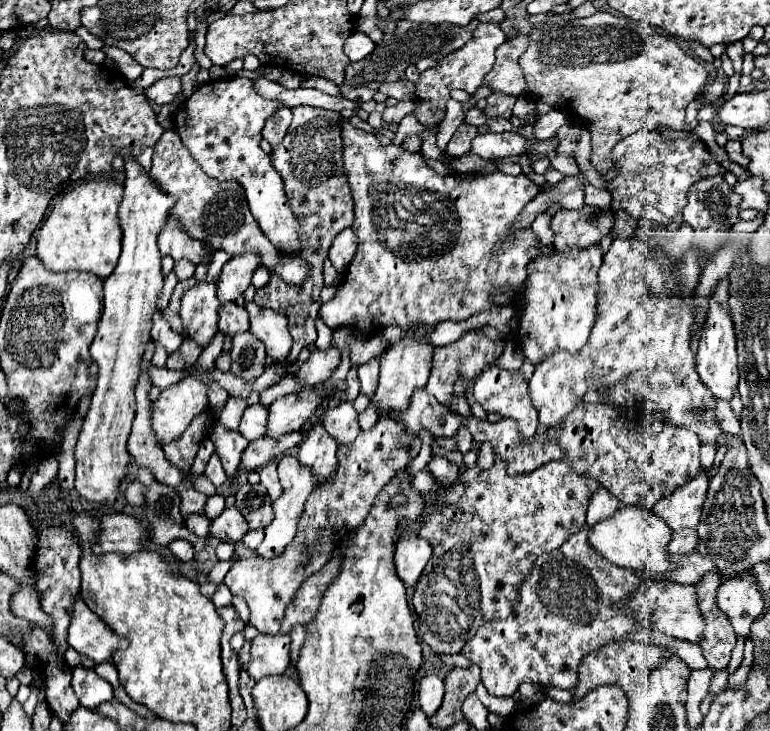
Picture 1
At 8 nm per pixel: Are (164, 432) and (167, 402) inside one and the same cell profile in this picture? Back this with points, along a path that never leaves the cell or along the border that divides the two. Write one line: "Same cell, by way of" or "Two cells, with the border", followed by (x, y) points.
Same cell, by way of (170, 417)

